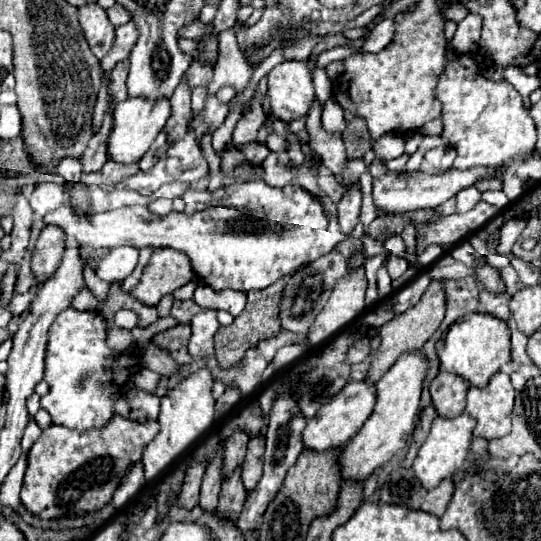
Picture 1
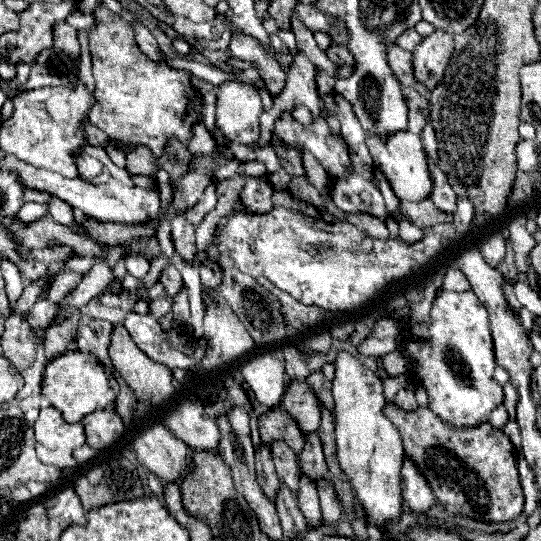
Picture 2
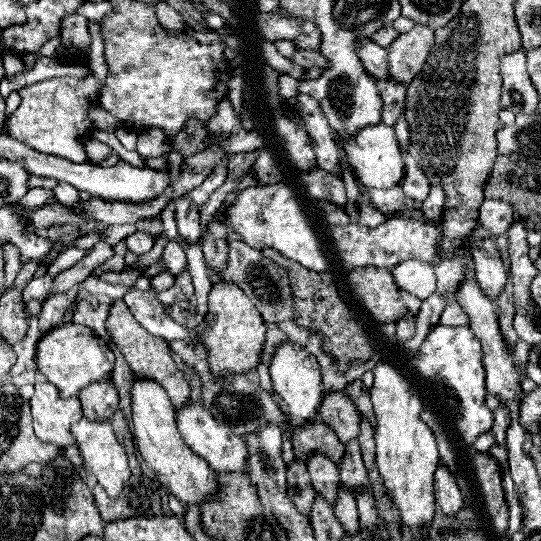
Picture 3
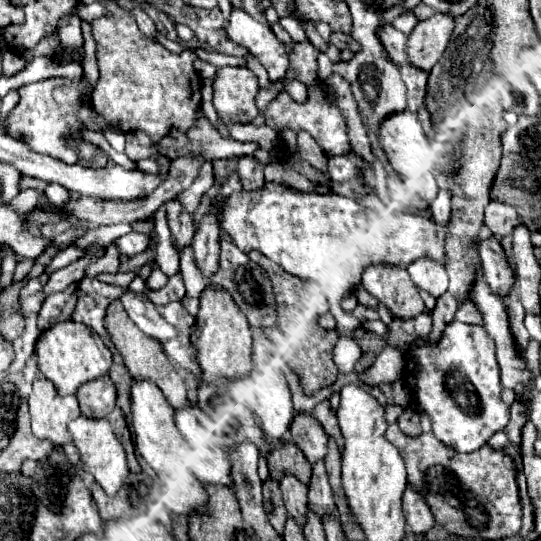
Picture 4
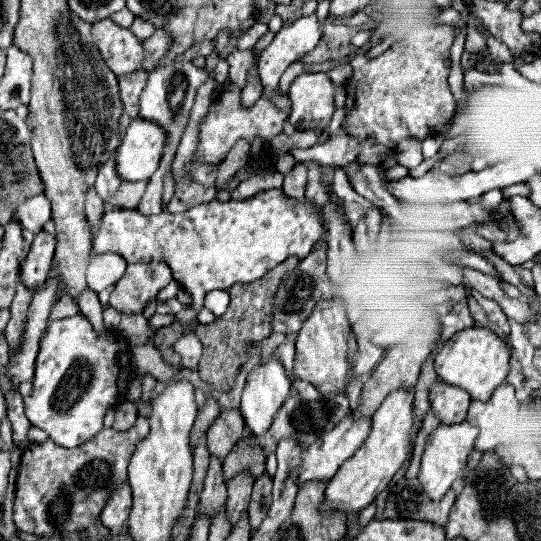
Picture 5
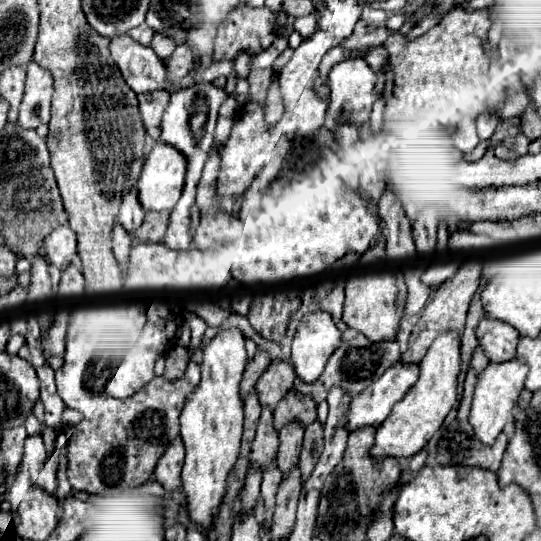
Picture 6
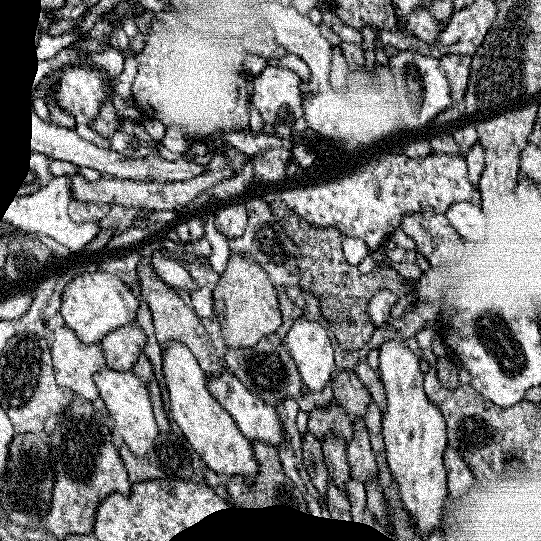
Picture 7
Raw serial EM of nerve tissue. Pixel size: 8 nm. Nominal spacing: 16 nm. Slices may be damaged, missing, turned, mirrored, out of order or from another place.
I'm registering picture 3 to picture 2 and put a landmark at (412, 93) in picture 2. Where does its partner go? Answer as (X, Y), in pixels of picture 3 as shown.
(388, 87)

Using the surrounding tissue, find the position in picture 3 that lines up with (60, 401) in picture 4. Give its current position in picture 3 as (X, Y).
(63, 403)

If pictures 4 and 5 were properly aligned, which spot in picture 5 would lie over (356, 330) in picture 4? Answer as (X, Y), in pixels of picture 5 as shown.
(178, 324)

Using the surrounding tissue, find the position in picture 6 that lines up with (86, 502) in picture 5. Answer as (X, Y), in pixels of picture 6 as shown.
(139, 456)

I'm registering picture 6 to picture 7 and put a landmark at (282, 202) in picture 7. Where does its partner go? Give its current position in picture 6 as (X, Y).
(347, 253)

